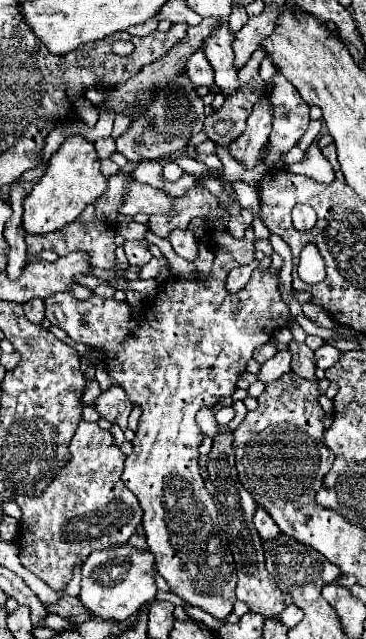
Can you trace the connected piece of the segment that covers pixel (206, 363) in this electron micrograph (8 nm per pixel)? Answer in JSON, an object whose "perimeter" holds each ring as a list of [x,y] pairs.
{"perimeter":[[[227,231],[213,233],[211,241],[215,245],[215,261],[211,273],[207,277],[201,275],[201,281],[165,281],[159,287],[157,295],[145,301],[149,307],[143,307],[139,313],[133,313],[125,301],[103,299],[97,295],[81,301],[71,293],[55,293],[45,299],[45,317],[51,321],[51,325],[63,329],[73,341],[103,349],[111,381],[123,387],[135,405],[141,405],[143,413],[139,419],[137,437],[133,439],[133,453],[125,459],[121,481],[135,493],[145,511],[143,529],[147,545],[155,555],[157,571],[167,581],[171,591],[183,597],[189,605],[201,607],[217,619],[227,619],[227,615],[233,611],[233,603],[237,601],[237,573],[235,561],[217,523],[217,507],[199,475],[197,447],[203,433],[195,425],[195,413],[201,407],[213,407],[221,397],[231,395],[235,391],[239,375],[245,371],[247,361],[251,359],[253,349],[271,341],[273,333],[279,327],[285,327],[293,321],[293,315],[281,297],[279,275],[271,273],[271,269],[253,271],[251,281],[237,295],[227,293],[227,273],[233,267],[247,265],[248,260],[253,260],[255,247],[247,239],[233,239]]]}

